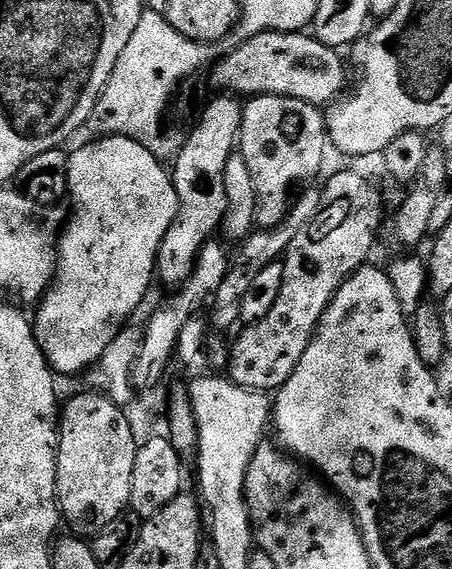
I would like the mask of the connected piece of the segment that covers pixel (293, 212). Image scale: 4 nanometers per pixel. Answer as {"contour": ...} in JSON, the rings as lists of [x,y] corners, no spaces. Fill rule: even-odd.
{"contour":[[[307,187],[302,190],[303,194],[299,198],[290,202],[285,219],[277,227],[272,229],[256,228],[238,246],[239,254],[234,254],[233,264],[228,268],[225,279],[221,279],[221,287],[217,287],[213,300],[210,302],[211,321],[219,329],[234,330],[240,324],[241,299],[245,291],[249,291],[254,277],[264,267],[269,267],[269,263],[280,260],[286,254],[287,248],[297,239],[297,235],[304,229],[311,220],[319,213],[321,208],[321,193],[315,187]]]}

